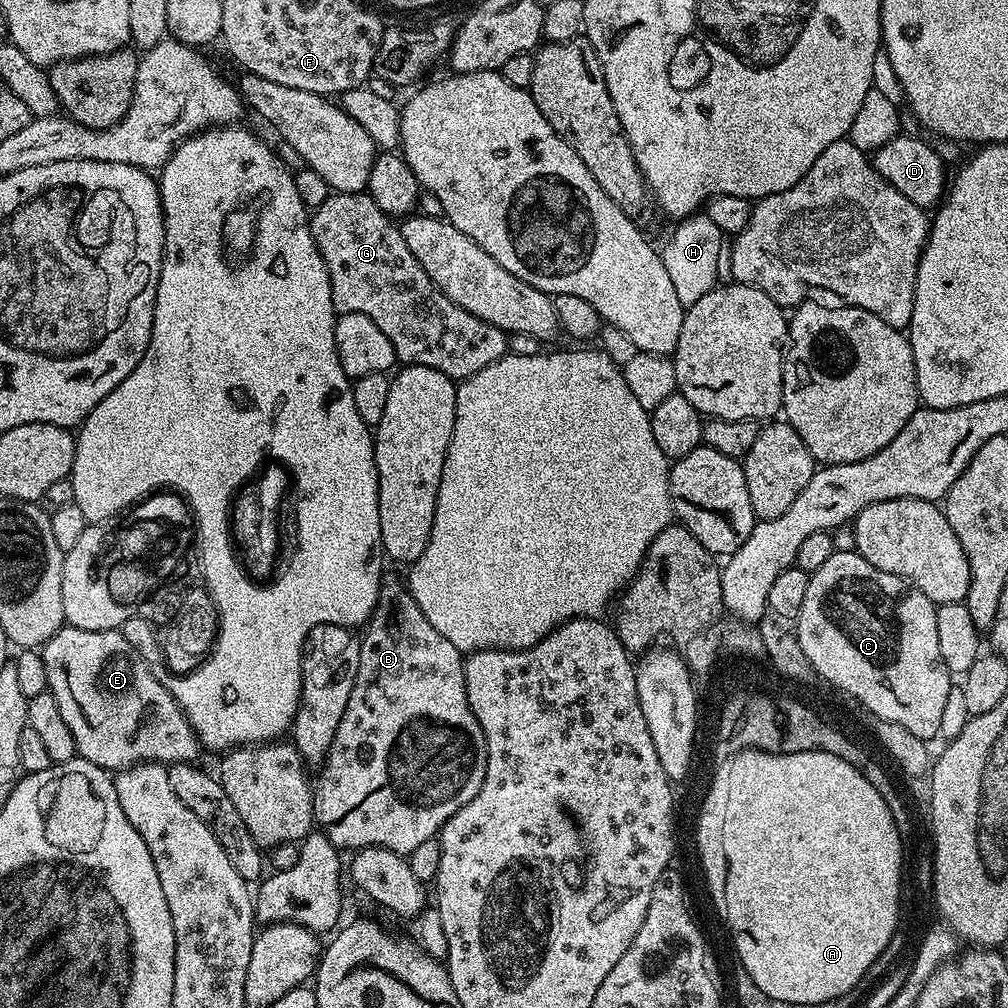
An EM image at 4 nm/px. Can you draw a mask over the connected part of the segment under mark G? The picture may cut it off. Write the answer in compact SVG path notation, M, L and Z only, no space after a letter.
M333 191L328 195L332 196L326 197L325 200L317 206L316 212L314 208L310 216L310 223L312 226L312 237L318 246L318 250L322 254L322 262L326 262L326 270L330 274L332 306L336 309L337 313L357 312L358 314L366 314L370 318L370 322L374 322L374 326L378 326L378 330L382 330L382 334L386 334L386 338L390 338L390 342L396 351L397 361L399 361L401 365L417 364L418 366L430 366L430 370L442 370L442 374L446 374L457 382L467 380L468 377L478 374L478 370L490 366L490 362L501 360L501 358L505 356L508 352L508 336L506 333L498 326L488 324L484 320L479 320L474 314L462 310L462 306L450 302L450 298L446 298L446 294L442 294L442 290L438 290L436 283L426 274L426 270L422 270L418 258L414 258L414 254L410 254L410 246L406 246L406 238L402 238L402 234L400 233L399 227L394 223L393 217L387 216L374 202L374 198L368 195L367 191Z

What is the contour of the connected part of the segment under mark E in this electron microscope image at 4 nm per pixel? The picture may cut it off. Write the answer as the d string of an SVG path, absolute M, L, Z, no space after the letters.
M65 626L42 645L48 691L54 702L58 702L58 710L62 710L66 726L70 726L70 734L74 734L79 759L94 762L96 768L105 770L133 768L135 764L149 762L167 766L199 761L202 745L186 714L170 690L162 686L159 675L155 671L152 673L153 665L130 646L128 636L122 633L120 630L95 632Z

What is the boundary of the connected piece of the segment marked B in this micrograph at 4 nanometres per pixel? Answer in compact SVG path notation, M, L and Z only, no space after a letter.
M384 582L380 586L380 597L376 608L362 632L358 678L354 682L354 690L350 690L350 702L346 702L346 714L342 714L342 722L338 722L338 734L334 734L334 742L328 747L328 755L319 769L319 772L321 771L320 777L316 780L316 793L313 794L312 800L308 797L308 780L304 777L305 765L298 759L296 746L291 742L269 742L233 748L223 753L219 760L219 782L226 790L230 802L234 802L238 814L242 817L242 822L246 822L246 830L250 830L254 842L259 844L261 849L271 850L284 841L299 841L309 831L310 825L308 823L312 820L313 812L317 822L320 823L317 824L319 831L328 837L328 841L337 850L385 848L407 854L414 850L414 846L433 839L439 833L441 826L451 816L458 814L458 810L462 810L462 806L466 806L466 802L470 802L470 798L474 798L474 794L478 794L478 790L482 790L482 782L486 778L488 743L466 698L462 654L451 642L446 642L446 638L442 638L442 634L438 634L438 630L434 630L434 626L430 626L426 614L422 614L422 610L418 610L418 602L414 602L414 598L408 594L408 589L403 583L388 584L388 582Z

